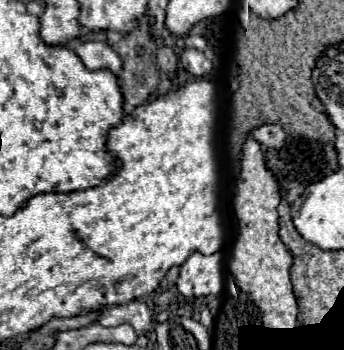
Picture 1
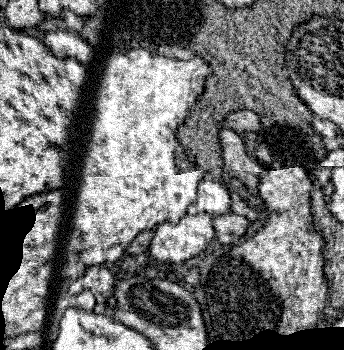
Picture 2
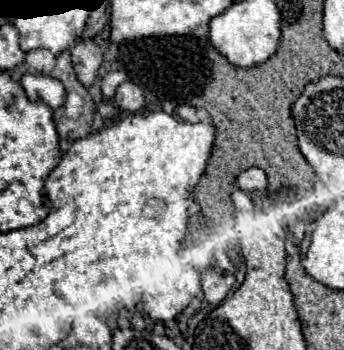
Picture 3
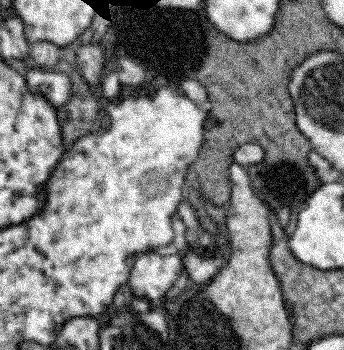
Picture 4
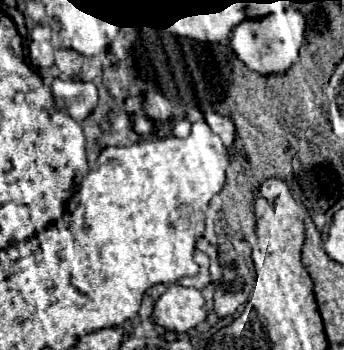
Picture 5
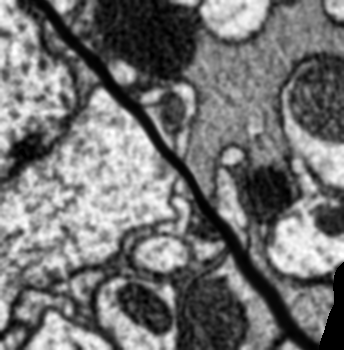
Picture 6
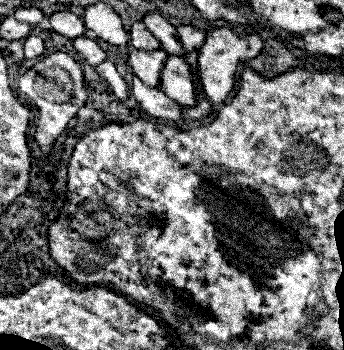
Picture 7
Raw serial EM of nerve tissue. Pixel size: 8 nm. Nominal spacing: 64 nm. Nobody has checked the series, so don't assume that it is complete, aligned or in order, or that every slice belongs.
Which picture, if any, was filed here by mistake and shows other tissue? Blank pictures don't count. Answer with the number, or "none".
7

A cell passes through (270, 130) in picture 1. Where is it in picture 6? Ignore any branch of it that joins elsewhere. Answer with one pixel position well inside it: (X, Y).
(233, 156)

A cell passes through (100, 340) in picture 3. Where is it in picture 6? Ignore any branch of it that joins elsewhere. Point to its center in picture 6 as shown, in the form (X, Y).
(82, 288)

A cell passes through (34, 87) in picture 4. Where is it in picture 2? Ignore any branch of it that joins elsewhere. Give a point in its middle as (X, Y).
(64, 45)

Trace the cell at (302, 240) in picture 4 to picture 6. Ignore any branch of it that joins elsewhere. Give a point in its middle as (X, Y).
(315, 238)

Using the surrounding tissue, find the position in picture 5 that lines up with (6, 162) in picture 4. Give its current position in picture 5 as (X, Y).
(32, 173)

